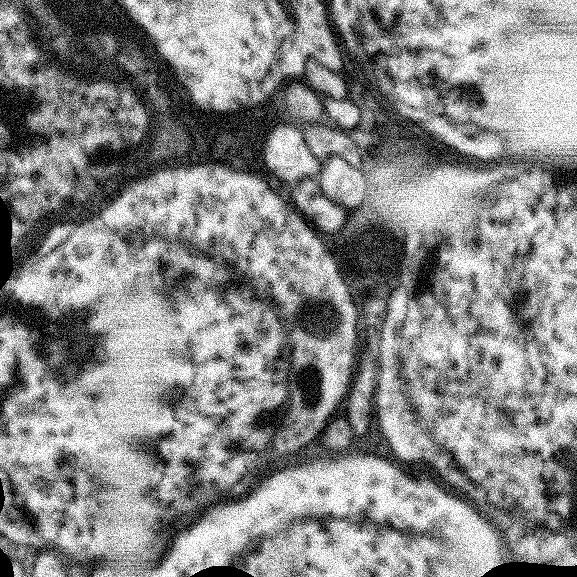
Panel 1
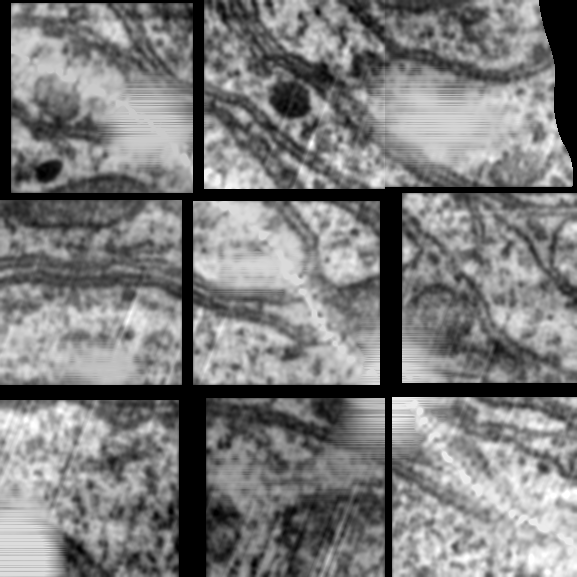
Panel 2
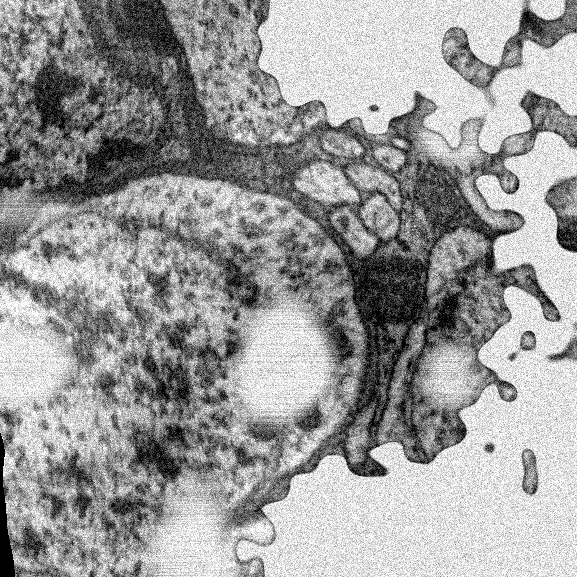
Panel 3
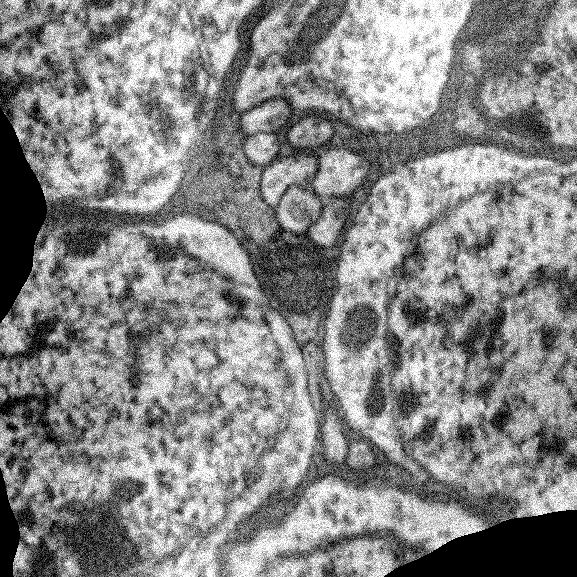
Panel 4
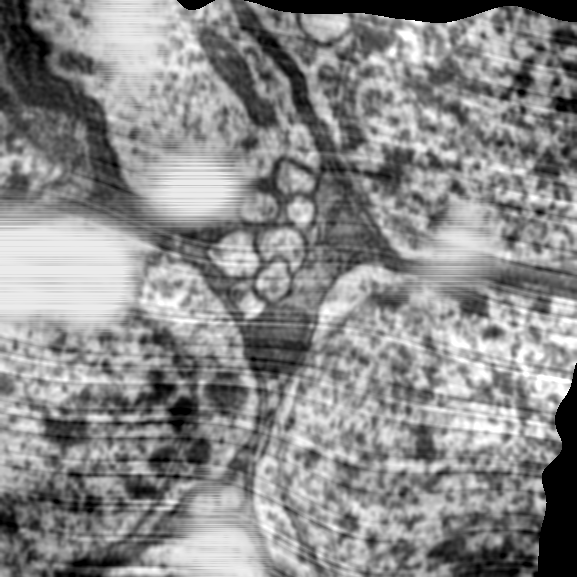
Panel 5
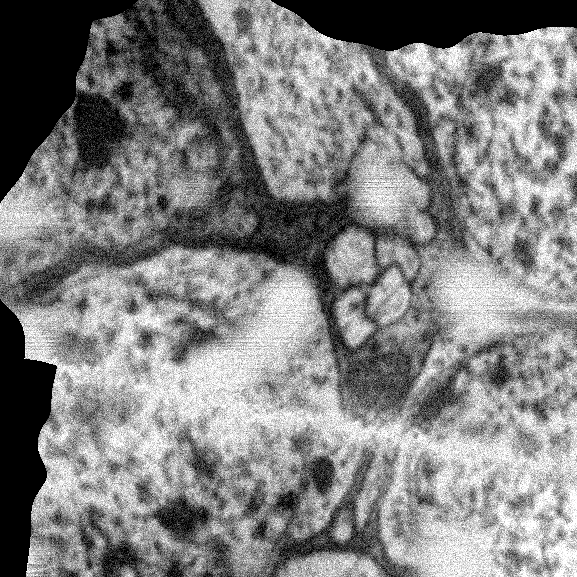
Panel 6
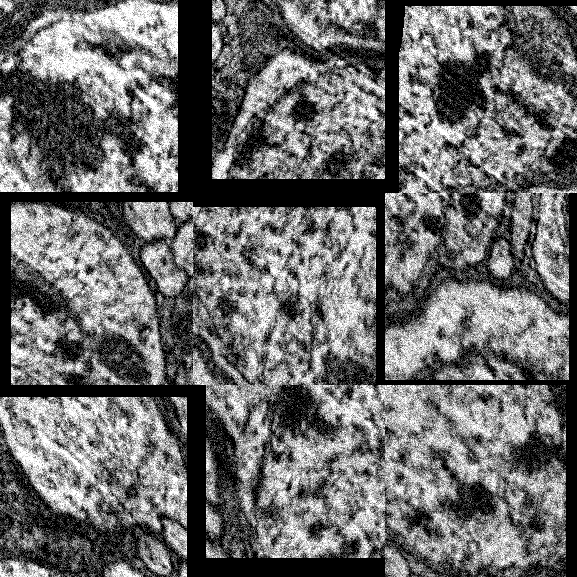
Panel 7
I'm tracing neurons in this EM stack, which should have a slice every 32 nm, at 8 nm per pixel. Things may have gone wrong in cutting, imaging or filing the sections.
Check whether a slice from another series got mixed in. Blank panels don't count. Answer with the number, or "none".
2

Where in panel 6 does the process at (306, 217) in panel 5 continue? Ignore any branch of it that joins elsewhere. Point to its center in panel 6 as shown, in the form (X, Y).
(421, 228)

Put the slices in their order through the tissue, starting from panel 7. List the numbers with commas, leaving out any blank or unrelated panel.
7, 6, 1, 3, 4, 5

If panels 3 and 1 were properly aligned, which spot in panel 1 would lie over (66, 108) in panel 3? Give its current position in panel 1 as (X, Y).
(33, 128)

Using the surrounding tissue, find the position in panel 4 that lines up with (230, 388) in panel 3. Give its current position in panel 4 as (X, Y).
(430, 358)

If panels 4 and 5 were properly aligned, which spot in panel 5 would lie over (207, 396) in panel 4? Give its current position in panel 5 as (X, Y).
(351, 471)

